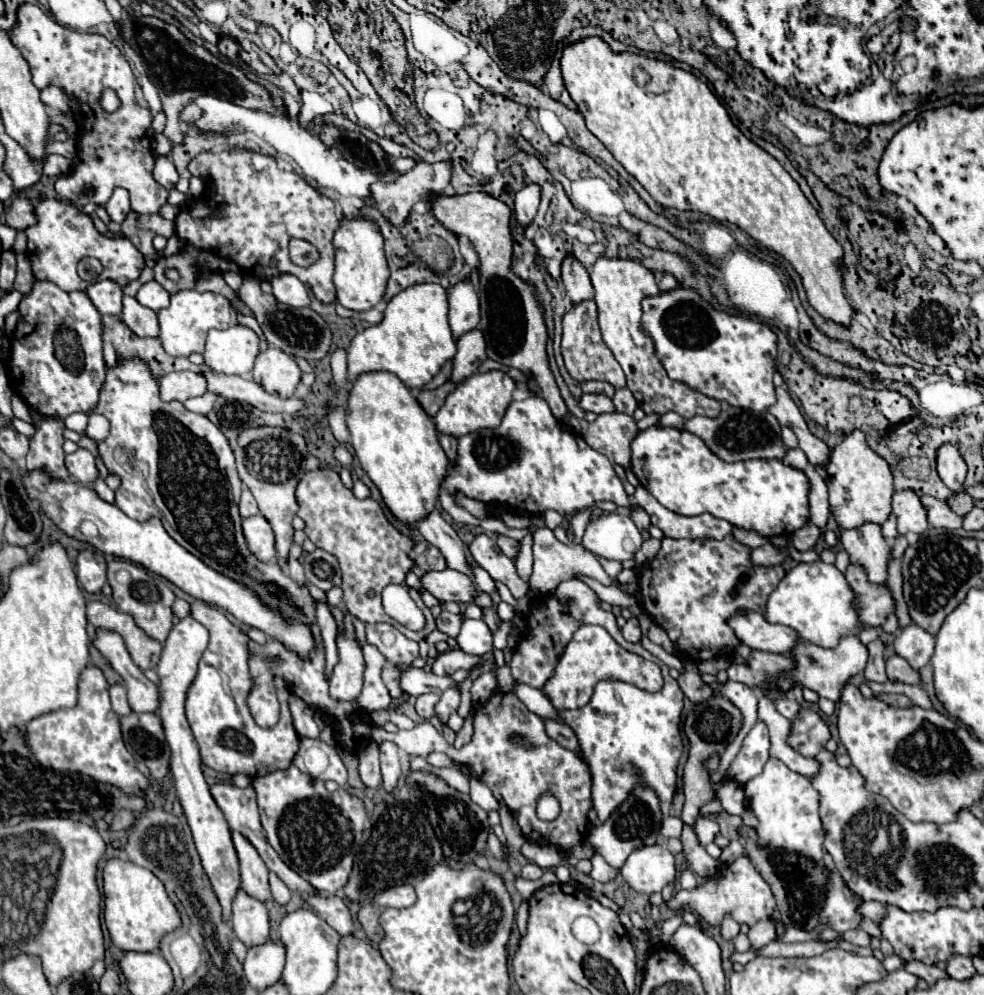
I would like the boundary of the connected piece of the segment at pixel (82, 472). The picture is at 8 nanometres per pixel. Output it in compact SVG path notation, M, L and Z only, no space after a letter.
M78 448L72 454L66 454L66 468L72 476L76 476L82 484L94 482L98 476L96 470L96 460L86 448Z

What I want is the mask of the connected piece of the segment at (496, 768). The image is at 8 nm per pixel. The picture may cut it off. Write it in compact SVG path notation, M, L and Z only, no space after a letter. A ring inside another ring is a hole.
M504 664L496 670L496 680L498 680L498 684L496 684L492 696L474 714L474 736L472 736L470 744L466 744L462 750L452 750L452 758L466 764L476 778L480 778L482 782L488 784L488 788L494 792L496 798L502 798L506 802L506 806L510 806L514 810L518 826L526 840L550 842L550 844L560 846L562 850L568 850L568 848L576 846L578 842L582 842L590 832L588 812L592 810L592 776L590 776L588 764L578 754L562 748L556 740L552 740L546 734L544 718L530 712L526 708L526 704L516 696L514 688L518 686L518 682L510 672L510 664ZM544 792L552 792L560 802L560 814L558 814L558 818L554 818L550 822L540 820L536 814L538 798Z

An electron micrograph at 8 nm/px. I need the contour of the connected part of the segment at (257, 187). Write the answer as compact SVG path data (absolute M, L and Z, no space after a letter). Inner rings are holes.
M206 152L198 154L188 164L188 170L192 176L196 174L204 178L208 188L196 202L192 202L192 206L180 206L176 216L176 236L184 242L184 246L180 252L156 262L154 274L158 284L162 284L170 294L176 294L184 288L192 290L198 274L204 270L236 272L242 278L256 280L274 278L278 274L294 274L298 280L312 286L314 296L322 304L336 300L336 286L332 282L332 236L340 218L328 196L314 190L296 172L280 168L272 156L260 152ZM214 212L218 212L218 216L214 216ZM290 238L312 242L320 252L320 260L306 270L294 266L288 258ZM210 252L214 260L222 262L210 262ZM170 266L182 274L178 282L170 282L164 276L164 270Z

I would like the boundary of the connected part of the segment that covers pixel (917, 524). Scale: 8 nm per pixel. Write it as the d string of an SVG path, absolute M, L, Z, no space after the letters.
M898 490L892 498L892 512L898 518L898 532L922 534L928 530L928 516L920 496L914 490Z

